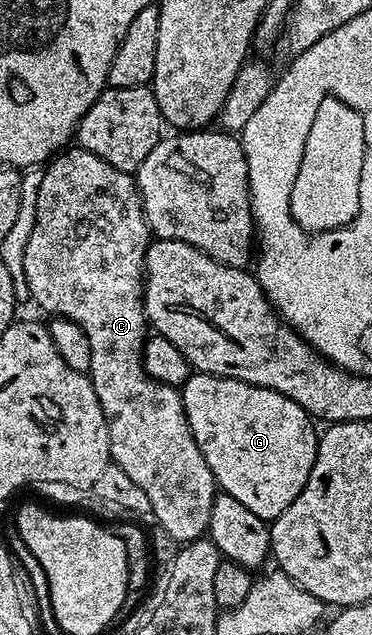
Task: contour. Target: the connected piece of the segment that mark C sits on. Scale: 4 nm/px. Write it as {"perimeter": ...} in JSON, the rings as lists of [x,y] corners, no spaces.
{"perimeter":[[[78,146],[71,147],[60,151],[42,169],[43,177],[41,178],[40,189],[37,190],[36,222],[33,223],[33,232],[29,235],[24,256],[24,274],[29,286],[30,299],[34,303],[39,303],[45,311],[52,312],[50,314],[52,317],[72,320],[81,326],[81,330],[85,330],[85,338],[89,338],[91,385],[97,394],[97,402],[101,402],[101,410],[105,414],[113,463],[121,466],[121,470],[125,470],[125,474],[129,474],[131,481],[137,482],[137,486],[141,486],[141,490],[145,490],[145,494],[149,498],[154,523],[163,528],[165,534],[169,534],[169,538],[180,542],[197,540],[206,533],[209,526],[209,510],[217,491],[217,485],[209,470],[209,462],[205,462],[205,458],[193,438],[193,430],[189,430],[189,422],[185,418],[185,406],[180,389],[157,382],[152,376],[147,375],[143,365],[143,344],[149,335],[147,315],[143,309],[143,263],[145,262],[147,245],[151,243],[153,237],[151,227],[147,225],[147,219],[143,213],[143,203],[139,197],[139,185],[132,173],[117,170],[117,166],[109,166],[109,162],[97,158],[97,154],[89,154],[89,150]]]}

